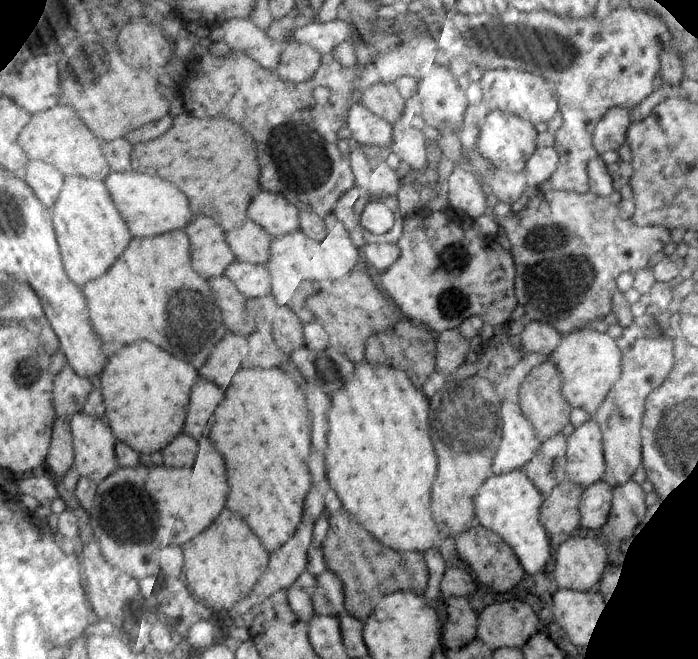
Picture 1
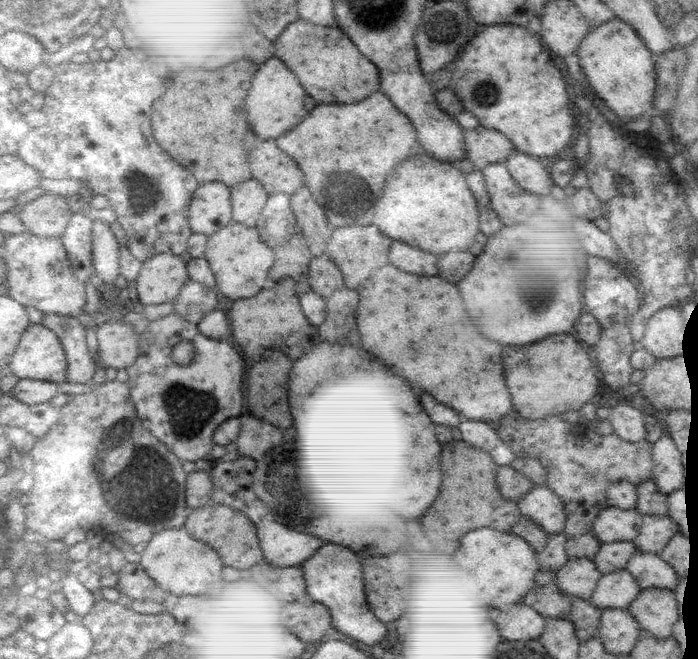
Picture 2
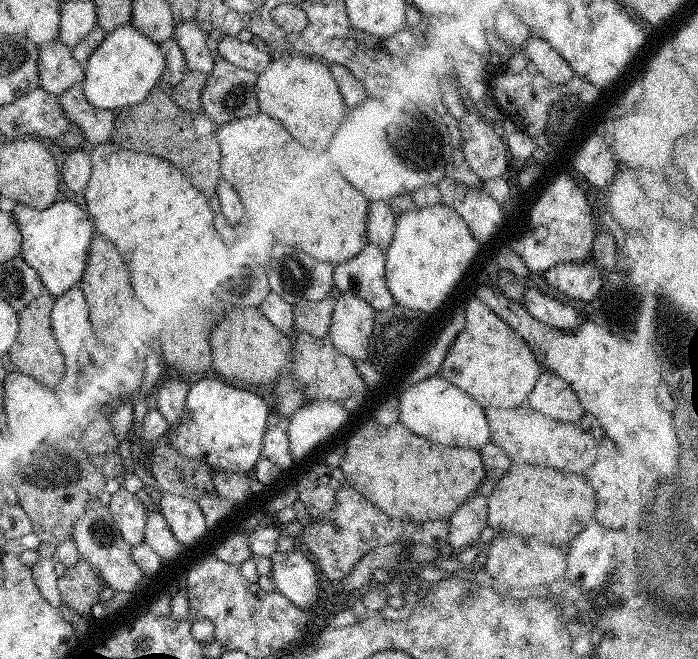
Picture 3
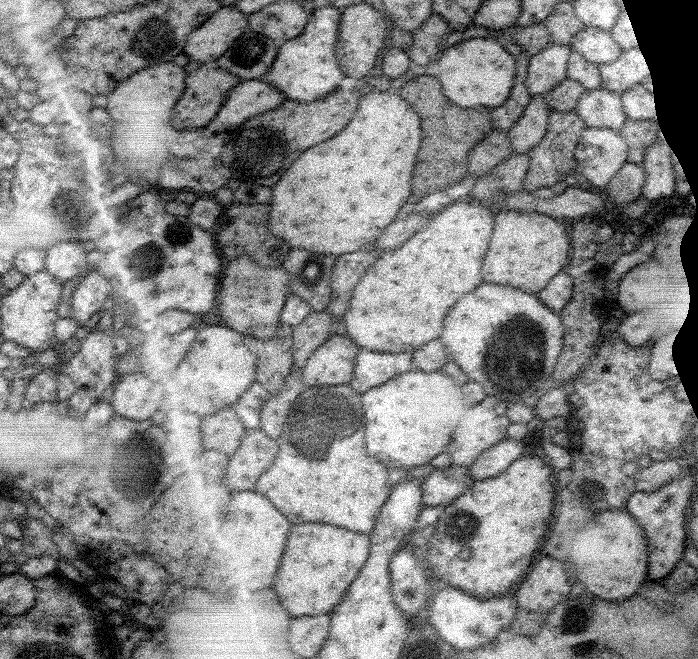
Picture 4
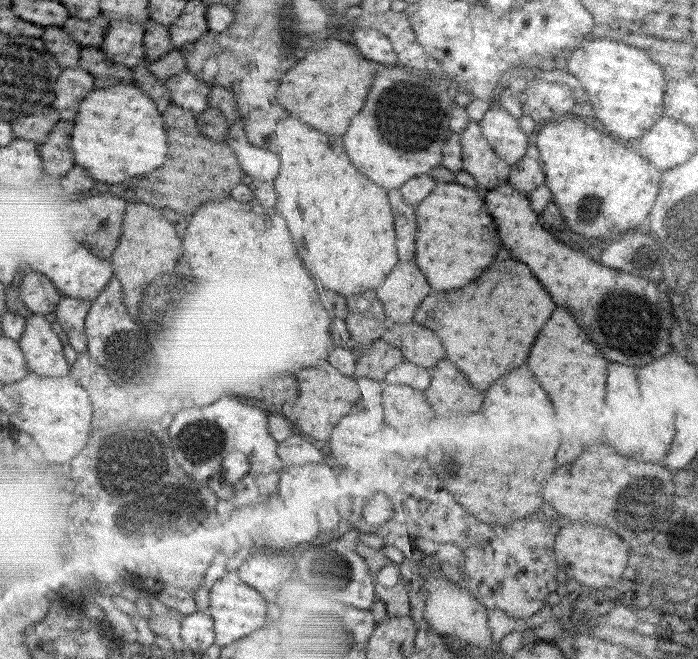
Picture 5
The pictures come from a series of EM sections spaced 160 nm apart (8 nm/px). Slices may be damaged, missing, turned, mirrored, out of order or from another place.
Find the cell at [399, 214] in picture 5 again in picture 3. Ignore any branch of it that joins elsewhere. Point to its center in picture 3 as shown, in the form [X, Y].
[364, 278]

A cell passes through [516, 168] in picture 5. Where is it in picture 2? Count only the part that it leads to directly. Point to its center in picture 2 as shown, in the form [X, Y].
[484, 146]

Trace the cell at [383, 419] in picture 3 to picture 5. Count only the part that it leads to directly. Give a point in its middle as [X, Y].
[451, 393]

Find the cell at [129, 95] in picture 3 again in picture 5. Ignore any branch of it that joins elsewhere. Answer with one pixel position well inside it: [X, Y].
[119, 136]

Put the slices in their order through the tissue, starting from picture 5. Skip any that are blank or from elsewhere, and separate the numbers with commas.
5, 2, 1, 4, 3

